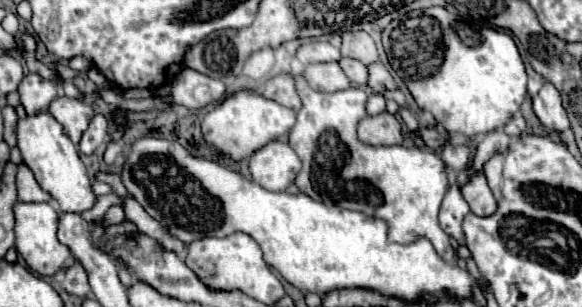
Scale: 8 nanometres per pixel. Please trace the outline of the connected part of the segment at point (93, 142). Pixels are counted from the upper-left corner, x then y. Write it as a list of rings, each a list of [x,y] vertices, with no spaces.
[[[96,115],[90,121],[90,127],[84,131],[80,145],[78,145],[84,155],[92,155],[100,147],[100,143],[106,141],[106,127],[108,127],[108,121],[102,115]]]

